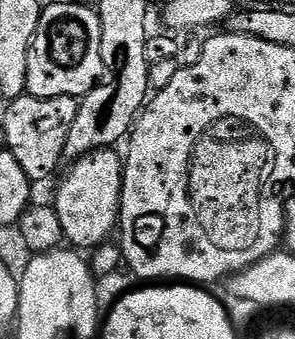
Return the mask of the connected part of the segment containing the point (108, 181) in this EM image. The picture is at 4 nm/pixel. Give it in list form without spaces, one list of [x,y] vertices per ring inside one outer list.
[[[114,148],[98,149],[74,162],[55,193],[53,208],[61,223],[61,231],[66,244],[76,250],[94,250],[110,238],[107,237],[110,233],[118,230],[124,158],[115,152]]]

